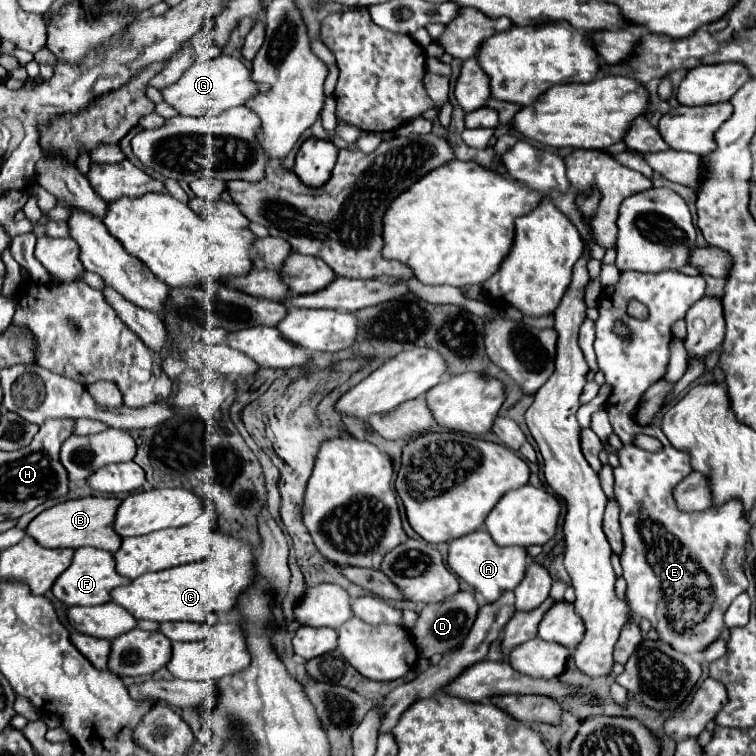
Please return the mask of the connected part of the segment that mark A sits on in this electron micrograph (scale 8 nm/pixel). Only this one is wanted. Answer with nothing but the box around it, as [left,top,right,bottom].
[447,530,529,604]

